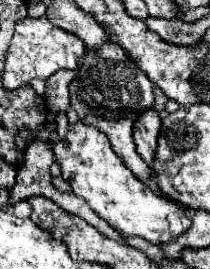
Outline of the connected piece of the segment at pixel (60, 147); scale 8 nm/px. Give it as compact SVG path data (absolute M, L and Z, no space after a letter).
M76 121L68 127L64 139L54 133L48 141L54 151L54 161L58 163L64 181L70 183L72 193L86 199L98 217L124 235L140 235L150 243L162 245L170 241L170 235L182 235L192 225L190 215L186 215L176 201L154 193L124 165L124 161L114 153L108 137L104 137L96 127Z

